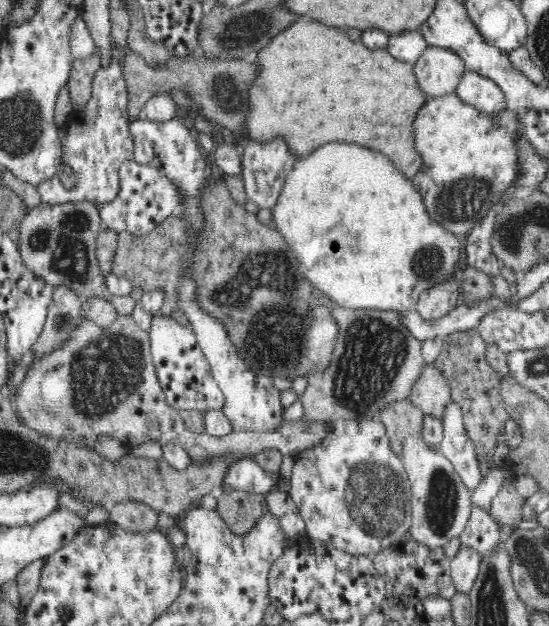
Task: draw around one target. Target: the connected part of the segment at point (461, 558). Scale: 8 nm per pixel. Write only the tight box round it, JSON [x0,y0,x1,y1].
[448,544,481,594]

